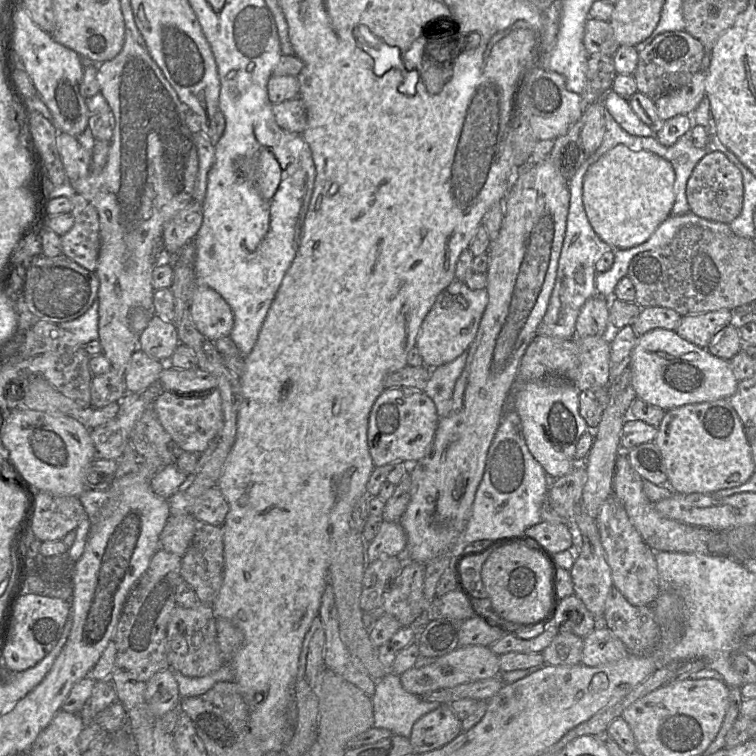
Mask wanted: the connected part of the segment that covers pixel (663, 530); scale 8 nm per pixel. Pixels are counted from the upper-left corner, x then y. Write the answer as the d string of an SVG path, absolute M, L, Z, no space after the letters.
M620 451L618 453L615 465L615 473L613 478L613 495L615 495L623 505L630 522L653 551L700 553L704 555L726 555L731 558L736 557L731 556L731 551L729 551L726 531L715 531L705 527L692 526L661 516L656 511L655 503L650 501L645 495L643 491L643 483L644 479L631 466L627 457L627 453L625 451Z

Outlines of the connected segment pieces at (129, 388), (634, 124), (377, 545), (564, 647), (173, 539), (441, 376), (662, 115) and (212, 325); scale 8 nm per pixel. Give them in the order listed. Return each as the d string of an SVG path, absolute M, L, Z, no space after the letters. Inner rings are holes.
M140 348L133 352L124 372L126 393L139 392L158 382L163 368L172 367L169 361L158 361L149 357Z
M611 89L605 94L603 104L618 125L630 135L652 137L655 129L643 123L632 110L629 102Z
M382 521L375 538L367 543L367 561L372 562L382 556L403 556L405 559L407 535L397 521Z
M570 632L558 633L542 651L545 665L568 666L582 664L584 639Z
M191 514L169 515L160 533L159 548L182 558L194 532L195 519Z
M465 351L452 362L431 369L431 377L423 391L434 402L439 418L446 416L451 410L454 387L467 358L468 353Z
M699 70L688 84L654 100L660 122L695 110L706 95L705 81L706 71Z
M200 283L192 295L190 315L197 330L211 341L228 337L234 324L233 312L223 297Z

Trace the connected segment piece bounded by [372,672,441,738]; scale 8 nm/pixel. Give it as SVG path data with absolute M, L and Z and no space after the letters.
M389 672L376 682L372 705L374 727L388 729L393 735L409 738L415 722L441 703L427 702L420 696L408 693L403 689L400 677Z

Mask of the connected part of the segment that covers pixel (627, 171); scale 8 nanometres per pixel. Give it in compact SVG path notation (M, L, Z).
M617 145L587 169L582 187L582 201L595 234L613 250L628 249L644 243L671 214L675 202L675 172L671 163L650 151L633 151Z

